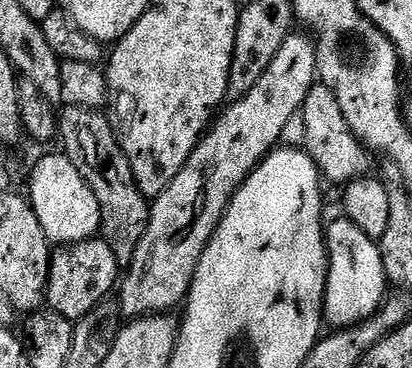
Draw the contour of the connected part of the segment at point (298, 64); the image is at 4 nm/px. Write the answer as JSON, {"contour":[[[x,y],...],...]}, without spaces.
{"contour":[[[297,35],[291,36],[265,71],[257,74],[256,80],[219,121],[217,118],[209,126],[176,179],[172,179],[160,196],[153,198],[146,229],[128,262],[130,270],[127,273],[125,270],[116,293],[126,319],[166,315],[173,305],[181,306],[185,302],[194,269],[226,205],[259,163],[271,156],[273,149],[270,148],[283,140],[284,127],[299,116],[306,96],[315,88],[315,50]]]}

